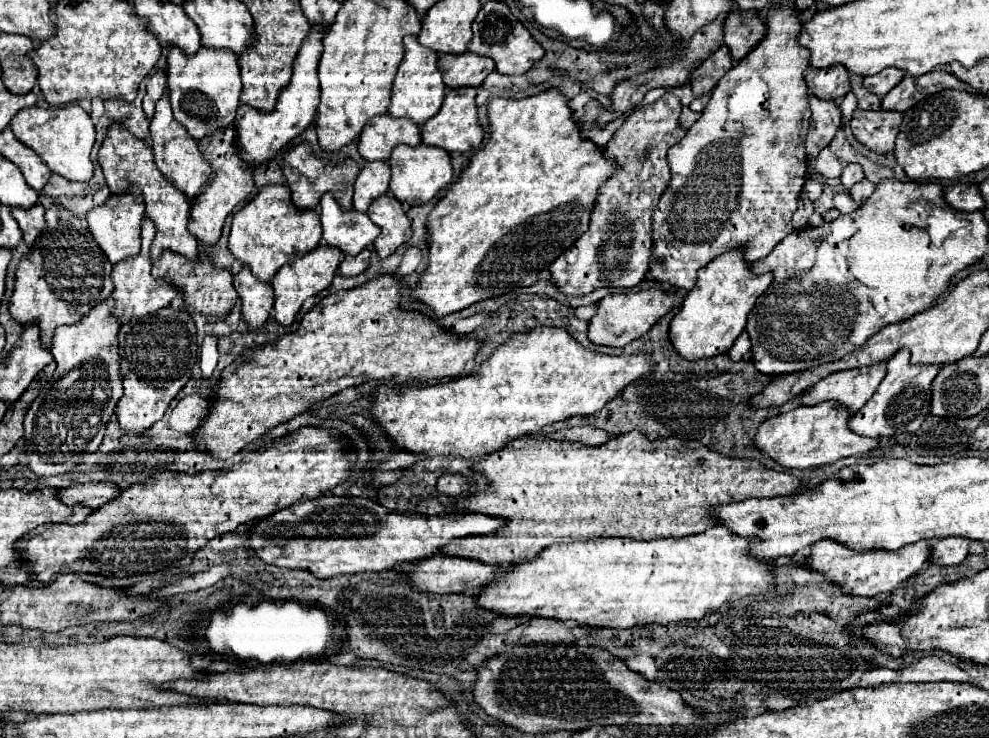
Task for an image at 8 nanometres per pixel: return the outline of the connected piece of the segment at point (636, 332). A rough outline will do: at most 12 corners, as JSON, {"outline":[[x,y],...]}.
{"outline":[[661,288],[607,294],[589,340],[625,346],[677,304]]}

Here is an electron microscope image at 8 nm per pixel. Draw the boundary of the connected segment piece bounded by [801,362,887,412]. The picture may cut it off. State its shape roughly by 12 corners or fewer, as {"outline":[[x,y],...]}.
{"outline":[[839,370],[809,388],[801,404],[825,400],[857,412],[885,376],[869,370]]}

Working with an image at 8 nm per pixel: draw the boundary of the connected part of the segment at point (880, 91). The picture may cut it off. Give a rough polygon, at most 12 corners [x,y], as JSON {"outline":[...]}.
{"outline":[[885,68],[865,76],[869,92],[885,96],[901,78],[903,70]]}

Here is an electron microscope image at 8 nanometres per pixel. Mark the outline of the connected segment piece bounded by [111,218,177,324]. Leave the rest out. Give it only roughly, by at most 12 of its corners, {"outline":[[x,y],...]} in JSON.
{"outline":[[153,222],[141,226],[141,252],[113,266],[121,324],[169,306],[173,284],[155,282]]}

